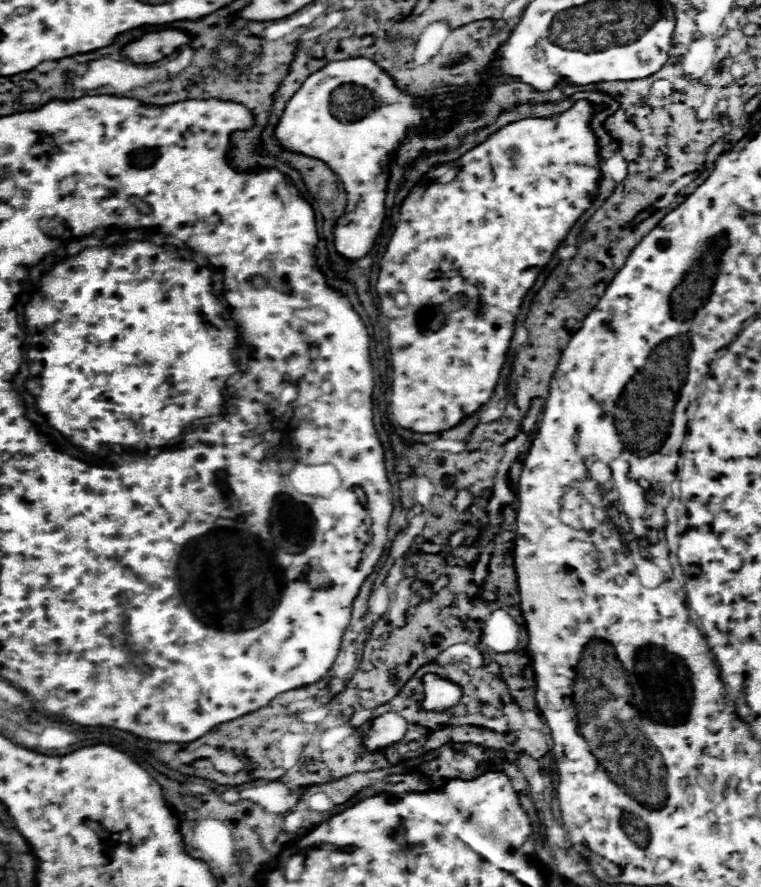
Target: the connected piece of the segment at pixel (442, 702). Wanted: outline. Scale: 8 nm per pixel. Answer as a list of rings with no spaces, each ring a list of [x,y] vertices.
[[[432,672],[424,674],[422,684],[424,684],[422,708],[428,712],[448,710],[448,708],[456,706],[462,698],[462,688],[456,682],[442,678],[438,674],[432,674]]]

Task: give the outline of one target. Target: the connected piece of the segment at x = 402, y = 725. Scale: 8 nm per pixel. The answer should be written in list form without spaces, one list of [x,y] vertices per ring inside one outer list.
[[[388,712],[372,722],[368,734],[364,736],[364,746],[366,750],[374,752],[384,746],[400,742],[404,734],[406,734],[406,720],[396,712]]]

